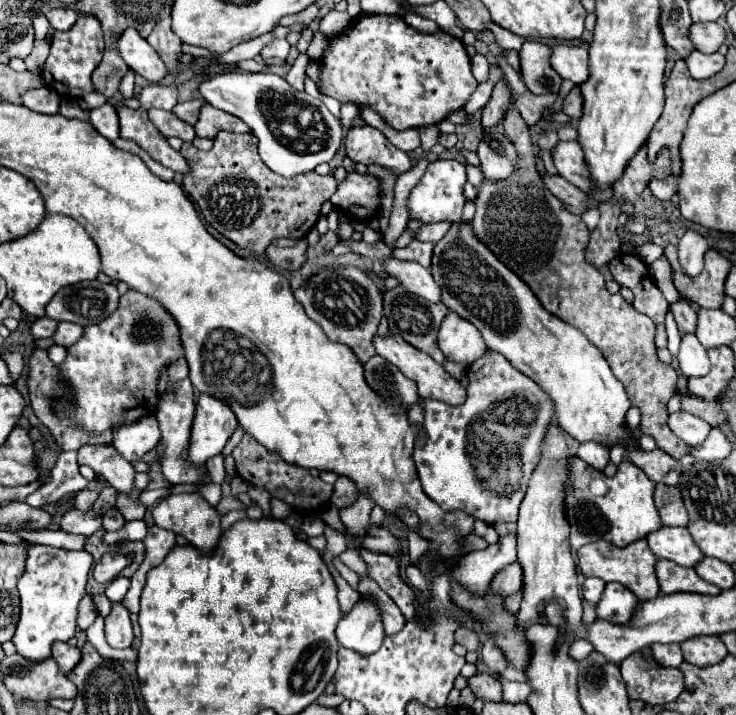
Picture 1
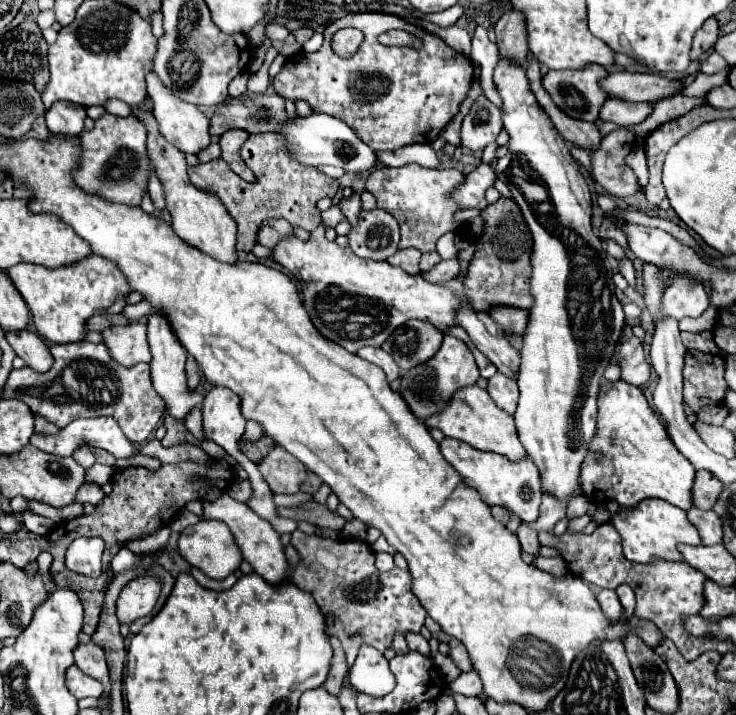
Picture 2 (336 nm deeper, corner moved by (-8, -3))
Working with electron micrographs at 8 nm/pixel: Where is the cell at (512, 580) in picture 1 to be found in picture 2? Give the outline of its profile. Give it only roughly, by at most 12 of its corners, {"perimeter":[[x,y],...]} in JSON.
{"perimeter":[[520,524],[518,538],[522,550],[540,556],[538,534]]}

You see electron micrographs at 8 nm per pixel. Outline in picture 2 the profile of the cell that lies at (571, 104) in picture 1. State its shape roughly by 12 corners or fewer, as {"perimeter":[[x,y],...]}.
{"perimeter":[[606,98],[602,122],[630,126],[642,122],[652,108],[644,102]]}

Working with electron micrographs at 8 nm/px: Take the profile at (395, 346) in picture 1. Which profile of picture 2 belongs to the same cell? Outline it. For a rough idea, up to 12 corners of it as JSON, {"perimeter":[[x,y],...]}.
{"perimeter":[[464,386],[422,420],[474,448],[524,458],[514,418]]}

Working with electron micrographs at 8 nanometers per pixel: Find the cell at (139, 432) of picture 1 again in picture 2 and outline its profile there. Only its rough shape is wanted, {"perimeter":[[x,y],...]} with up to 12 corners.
{"perimeter":[[112,418],[74,420],[56,436],[30,442],[50,454],[70,456],[80,444],[132,458],[138,448]]}

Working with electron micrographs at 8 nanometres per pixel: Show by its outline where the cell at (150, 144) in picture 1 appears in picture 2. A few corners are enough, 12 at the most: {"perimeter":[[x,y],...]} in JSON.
{"perimeter":[[142,112],[148,158],[182,240],[236,262],[236,222],[194,186],[184,154]]}

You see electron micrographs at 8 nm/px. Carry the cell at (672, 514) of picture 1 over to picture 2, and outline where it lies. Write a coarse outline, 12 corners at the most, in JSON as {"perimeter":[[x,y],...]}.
{"perimeter":[[712,510],[686,514],[702,544],[720,544],[720,518]]}

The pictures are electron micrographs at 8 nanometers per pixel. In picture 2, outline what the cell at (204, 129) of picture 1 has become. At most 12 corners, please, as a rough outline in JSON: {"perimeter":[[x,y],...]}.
{"perimeter":[[232,128],[220,136],[222,158],[228,166],[252,182],[254,174],[240,158],[246,130]]}

